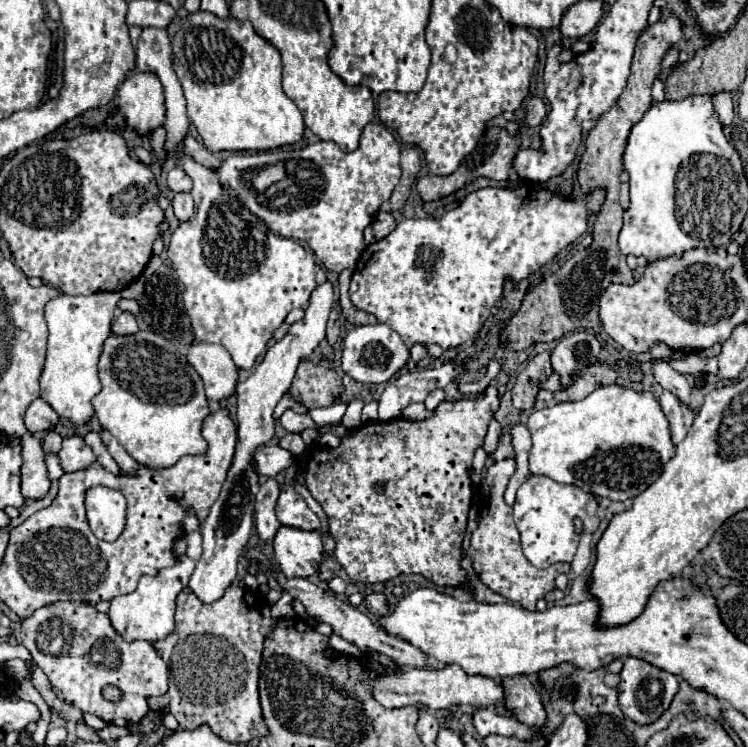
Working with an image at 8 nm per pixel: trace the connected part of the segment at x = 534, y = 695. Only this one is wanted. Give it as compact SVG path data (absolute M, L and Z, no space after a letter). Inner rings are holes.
M515 676L515 678L505 678L503 682L505 688L505 706L515 718L529 726L529 728L543 728L547 722L545 708L541 704L539 692L533 688L531 680L527 676Z

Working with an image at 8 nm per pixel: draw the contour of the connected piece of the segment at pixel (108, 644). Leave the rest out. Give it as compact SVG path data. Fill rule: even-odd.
M61 602L43 606L33 612L31 618L25 618L21 622L21 644L31 652L33 662L41 666L41 670L47 674L49 682L55 690L59 690L69 704L79 708L81 712L93 714L103 718L109 724L115 726L131 726L137 724L147 712L147 698L149 696L163 696L169 686L169 666L161 660L161 656L155 652L155 648L145 640L135 640L127 644L111 626L109 616L95 610L91 604L67 604L67 608L61 608ZM113 684L123 692L123 698L117 704L111 704L101 696L103 686Z

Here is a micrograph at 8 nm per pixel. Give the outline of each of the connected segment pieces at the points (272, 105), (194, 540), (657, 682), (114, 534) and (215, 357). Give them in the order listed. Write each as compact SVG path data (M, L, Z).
M211 12L187 14L177 22L173 34L173 68L183 86L187 116L211 152L219 150L271 150L295 144L303 138L303 116L281 88L281 54L269 40L259 36L249 20L217 18Z
M189 532L189 534L185 536L185 540L187 540L187 550L185 550L185 554L187 554L189 558L193 558L193 560L199 560L199 558L201 558L201 534L199 534L199 532Z
M625 658L623 670L621 670L621 684L619 684L619 706L623 714L633 720L635 724L651 724L659 720L659 716L669 708L673 696L677 694L679 682L673 674L655 668L653 664L639 660L639 658Z
M95 486L87 492L85 506L93 534L107 542L117 540L125 528L127 502L123 494L119 490Z
M193 342L189 346L187 360L203 378L209 400L221 402L235 394L239 368L233 364L229 352L221 344Z

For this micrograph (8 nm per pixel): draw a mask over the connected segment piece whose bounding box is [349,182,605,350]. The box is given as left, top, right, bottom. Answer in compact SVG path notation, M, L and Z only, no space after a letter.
M521 182L521 186L511 190L481 188L471 192L459 208L443 214L441 220L403 220L389 236L369 244L351 276L351 302L355 308L375 314L379 322L393 328L409 348L413 344L439 344L443 350L455 348L481 330L489 308L501 296L503 280L507 276L515 282L523 280L553 260L587 230L587 216L597 214L603 200L605 192L601 188L587 194L585 200L575 200L551 194L533 182Z

